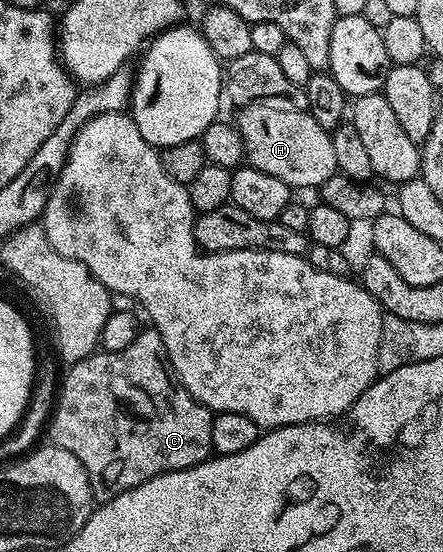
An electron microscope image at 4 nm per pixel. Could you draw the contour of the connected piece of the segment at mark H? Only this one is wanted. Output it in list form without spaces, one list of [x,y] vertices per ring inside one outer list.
[[[271,102],[251,104],[248,108],[238,109],[237,127],[243,145],[247,148],[246,163],[257,170],[265,170],[265,174],[273,174],[273,178],[281,178],[293,190],[299,188],[319,188],[331,175],[336,175],[337,158],[333,154],[331,132],[320,126],[305,110],[292,110],[287,106],[276,106]]]

